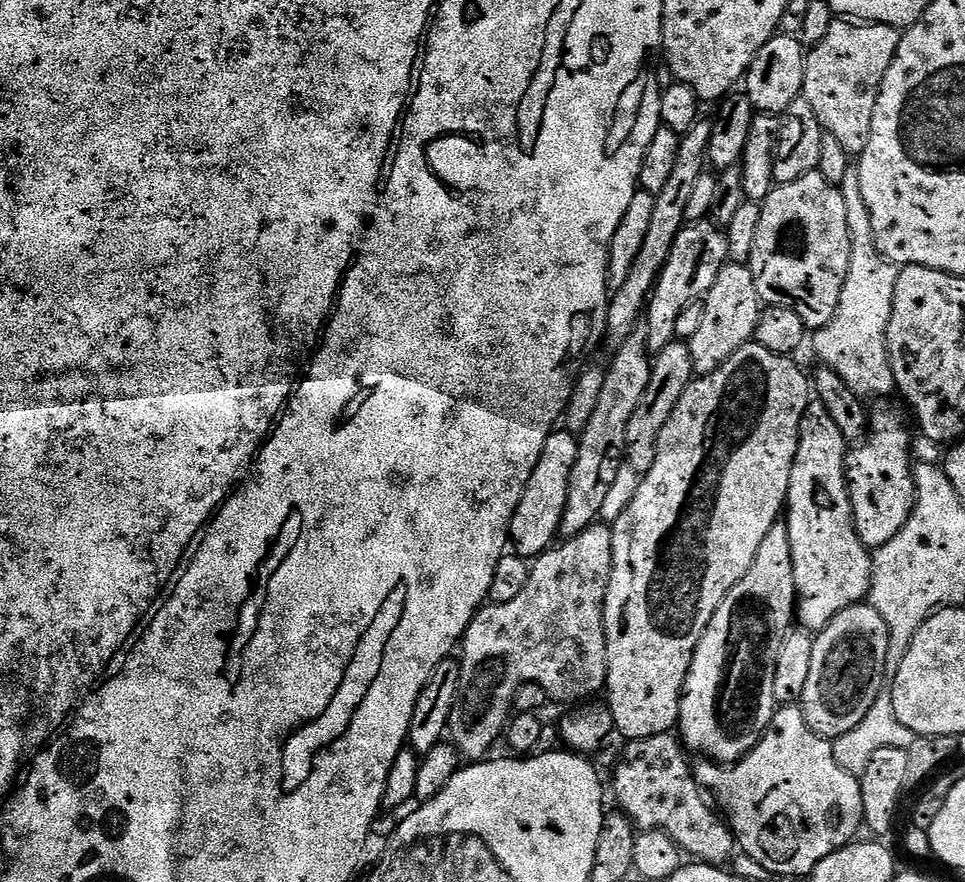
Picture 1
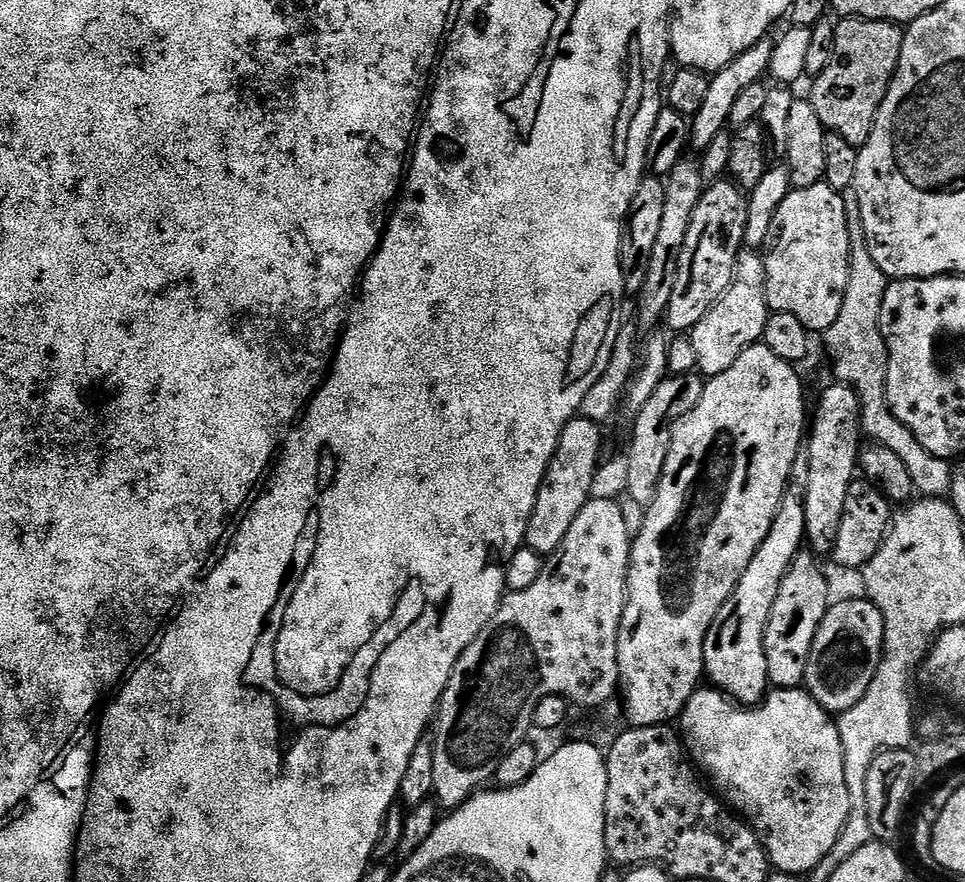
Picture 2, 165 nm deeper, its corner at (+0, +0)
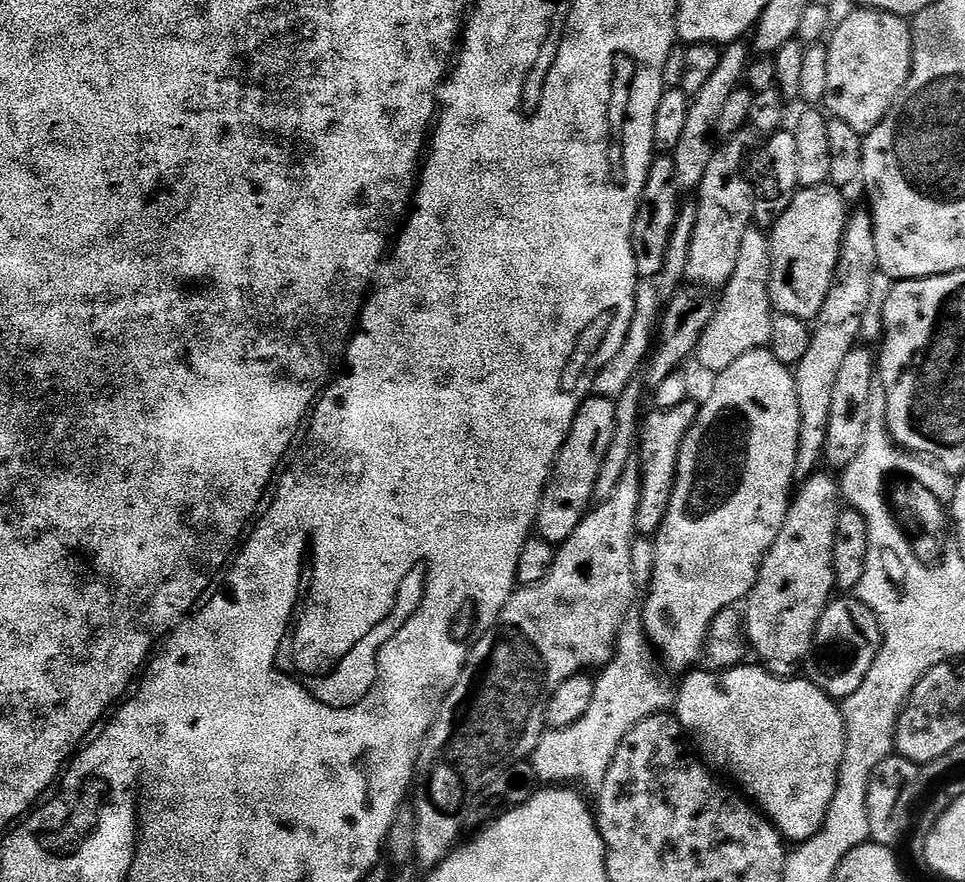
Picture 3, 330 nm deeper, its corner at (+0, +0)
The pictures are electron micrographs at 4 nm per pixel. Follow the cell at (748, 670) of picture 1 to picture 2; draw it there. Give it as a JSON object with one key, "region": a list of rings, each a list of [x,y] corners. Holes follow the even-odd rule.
{"region":[[[802,450],[794,458],[788,484],[784,487],[778,514],[774,514],[774,526],[762,546],[750,558],[746,574],[738,578],[738,586],[726,598],[722,610],[714,618],[704,643],[704,674],[711,687],[721,691],[740,706],[756,706],[769,691],[764,635],[774,598],[778,598],[778,586],[786,576],[796,553],[806,544],[806,486],[808,485],[808,454]]]}

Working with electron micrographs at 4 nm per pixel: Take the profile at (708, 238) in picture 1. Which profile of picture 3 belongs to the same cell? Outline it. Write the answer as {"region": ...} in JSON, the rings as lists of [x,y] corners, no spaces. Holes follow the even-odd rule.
{"region":[[[751,131],[740,132],[732,140],[725,140],[717,147],[714,162],[706,169],[706,175],[698,189],[694,203],[698,210],[698,223],[694,226],[694,238],[690,240],[690,262],[686,262],[686,280],[700,290],[722,290],[738,266],[738,249],[742,247],[742,234],[753,227],[753,185],[744,177],[744,155],[752,144]]]}

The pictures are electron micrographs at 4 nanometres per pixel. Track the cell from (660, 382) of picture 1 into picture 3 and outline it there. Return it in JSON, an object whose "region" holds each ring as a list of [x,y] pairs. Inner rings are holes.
{"region":[[[689,398],[683,400],[678,406],[656,408],[649,416],[647,413],[643,417],[642,429],[638,437],[642,502],[638,502],[638,518],[636,519],[636,530],[641,536],[655,537],[656,531],[666,518],[666,512],[670,510],[670,498],[676,485],[676,471],[682,442],[686,438],[686,434],[690,434],[696,421],[698,404],[694,400]]]}

